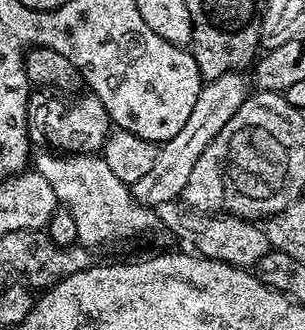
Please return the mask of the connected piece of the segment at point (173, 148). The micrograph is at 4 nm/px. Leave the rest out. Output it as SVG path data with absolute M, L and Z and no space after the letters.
M241 72L229 73L203 84L200 99L196 99L196 107L192 107L192 115L188 115L188 123L184 123L184 127L180 127L172 139L161 142L152 171L133 185L132 192L137 204L157 207L181 198L188 178L192 175L192 167L196 167L196 159L204 155L204 147L208 147L208 143L212 143L212 139L224 131L224 123L228 123L228 119L232 119L232 115L236 115L236 111L240 111L245 103L248 88L246 89L246 81L242 76Z

